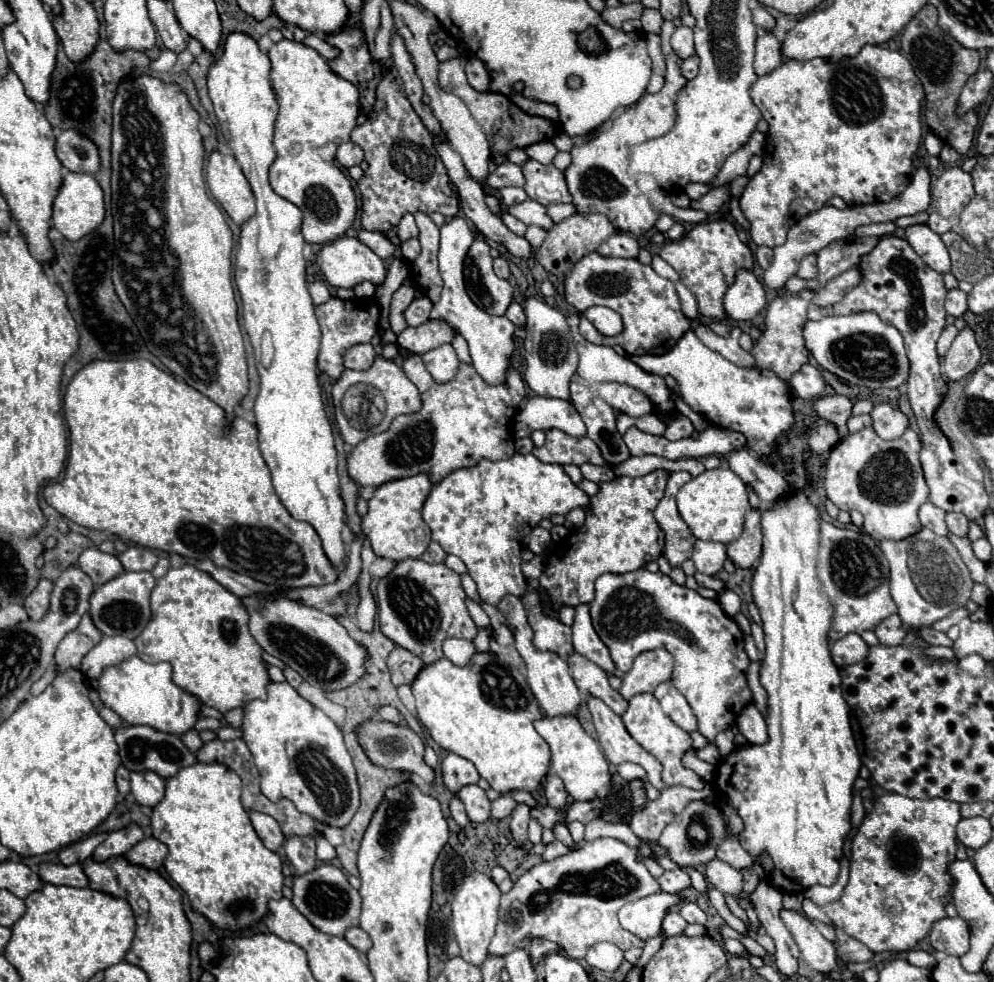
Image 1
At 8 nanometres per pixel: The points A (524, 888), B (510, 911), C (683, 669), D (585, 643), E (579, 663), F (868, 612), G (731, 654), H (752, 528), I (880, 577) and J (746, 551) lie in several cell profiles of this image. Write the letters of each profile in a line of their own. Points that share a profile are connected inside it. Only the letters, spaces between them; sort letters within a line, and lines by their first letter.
A B
C G
D
E
F I
H J

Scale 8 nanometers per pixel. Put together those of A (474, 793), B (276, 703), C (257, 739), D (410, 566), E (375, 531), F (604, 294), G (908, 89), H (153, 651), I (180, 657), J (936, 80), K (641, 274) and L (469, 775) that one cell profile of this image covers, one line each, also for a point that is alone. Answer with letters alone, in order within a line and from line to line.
A
B C
D
E
F K
G
H I
J
L

